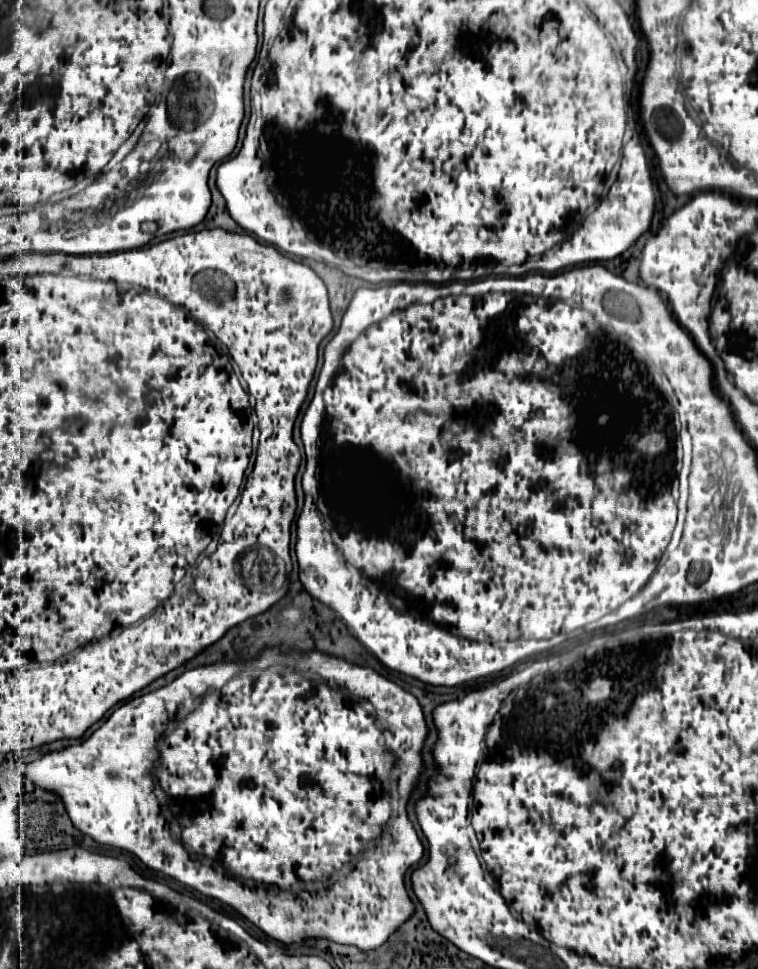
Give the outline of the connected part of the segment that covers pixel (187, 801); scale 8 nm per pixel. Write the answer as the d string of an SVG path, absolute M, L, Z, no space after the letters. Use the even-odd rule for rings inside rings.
M265 650L257 660L251 660L251 662L241 662L241 664L239 662L221 662L215 666L201 666L188 670L179 678L175 678L171 684L167 684L155 692L149 692L149 694L143 694L143 696L137 696L137 698L123 702L107 718L107 722L99 730L95 730L87 740L83 740L81 744L63 748L59 752L49 752L41 760L27 764L25 776L37 786L47 788L51 792L57 792L65 800L67 812L69 812L75 828L79 828L83 834L91 836L95 842L133 852L151 870L163 872L163 874L179 880L181 884L187 884L187 886L199 890L205 896L211 896L211 898L217 898L225 904L229 904L241 916L245 916L249 922L259 926L267 936L271 936L283 944L291 944L291 942L297 942L303 938L329 938L337 944L353 944L361 950L375 950L383 942L387 942L389 934L393 934L393 930L397 930L397 926L401 926L401 922L405 922L405 918L409 918L409 914L413 912L413 904L411 904L407 890L405 890L405 884L403 884L403 876L405 876L407 868L411 868L413 864L417 864L421 860L423 846L421 846L411 822L407 820L405 802L407 802L409 792L411 792L411 788L421 772L421 746L423 746L425 736L427 736L425 716L423 716L423 710L421 710L417 698L413 694L405 692L403 688L399 688L397 684L389 682L387 678L379 676L375 670L361 668L361 666L349 664L347 660L339 660L339 658L325 656L325 654L314 651L308 654L283 655L279 654L277 650ZM361 702L371 702L373 710L365 710L361 706ZM181 708L185 708L187 712L189 710L193 710L193 712L187 714L187 718L183 722L179 722L173 732L169 732L167 726L179 714ZM393 768L399 768L397 792L399 792L401 806L399 806L397 816L391 814L391 804L389 804L389 797L392 798L393 789L383 791L383 788L391 782ZM205 778L209 778L209 810L205 810ZM170 796L173 796L173 800L177 802L177 806L173 806L173 808L175 808L175 820L177 820L179 830L181 830L181 838L167 826L165 818L161 818L161 805L163 802L168 803ZM353 858L357 860L355 866L347 872L347 876L343 880L339 880L339 884L329 884L327 888L321 888L317 892L305 890L305 882L327 882L333 874L343 870L343 866Z

